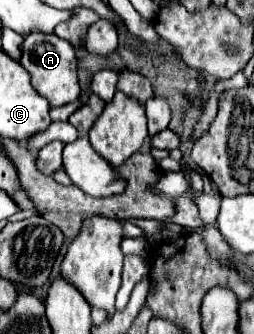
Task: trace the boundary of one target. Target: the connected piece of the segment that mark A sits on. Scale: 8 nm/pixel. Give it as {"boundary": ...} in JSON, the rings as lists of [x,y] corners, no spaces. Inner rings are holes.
{"boundary":[[[31,32],[25,36],[23,42],[23,54],[19,64],[31,74],[33,88],[49,100],[51,106],[63,106],[79,98],[79,82],[77,82],[77,68],[75,68],[75,54],[73,46],[55,36],[55,34],[45,34],[45,32]]]}

